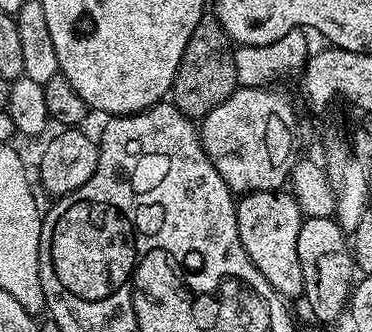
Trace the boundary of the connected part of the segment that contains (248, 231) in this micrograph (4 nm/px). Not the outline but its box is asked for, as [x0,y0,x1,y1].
[236,190,305,298]

